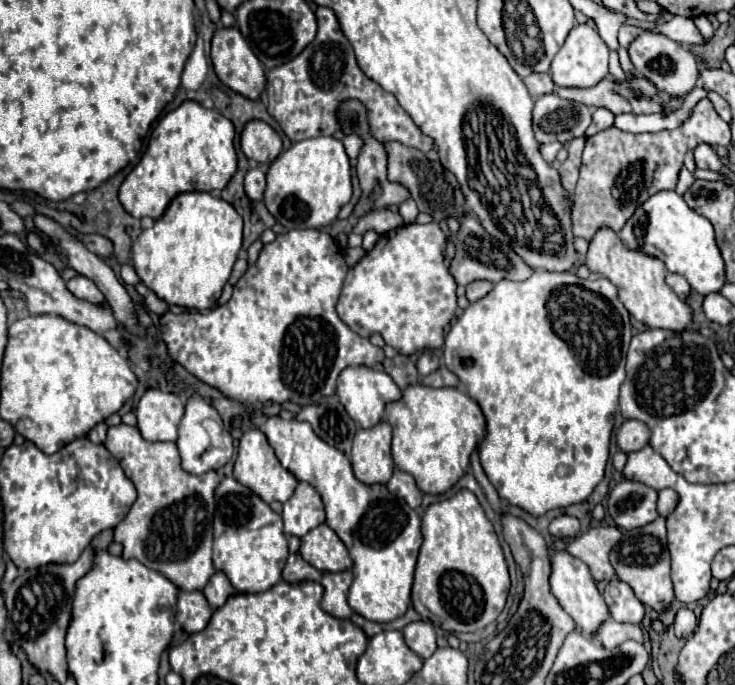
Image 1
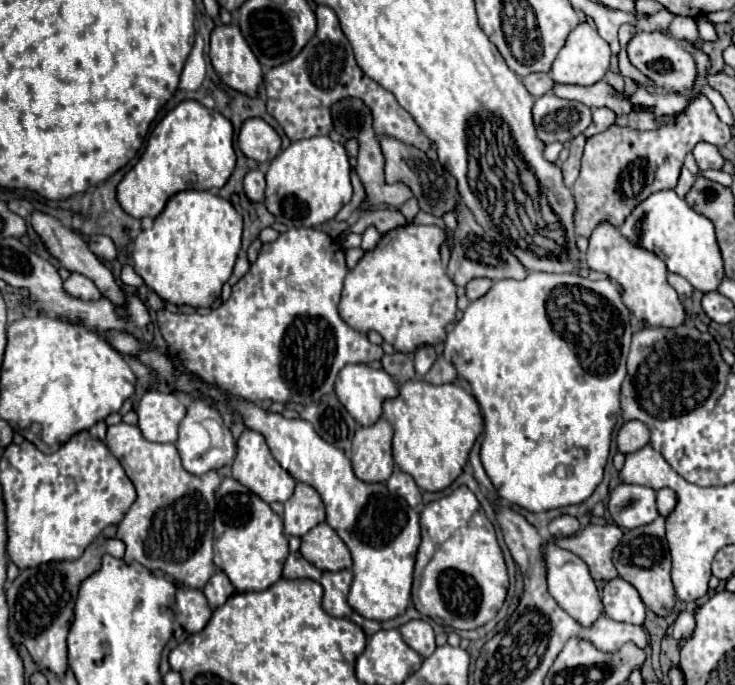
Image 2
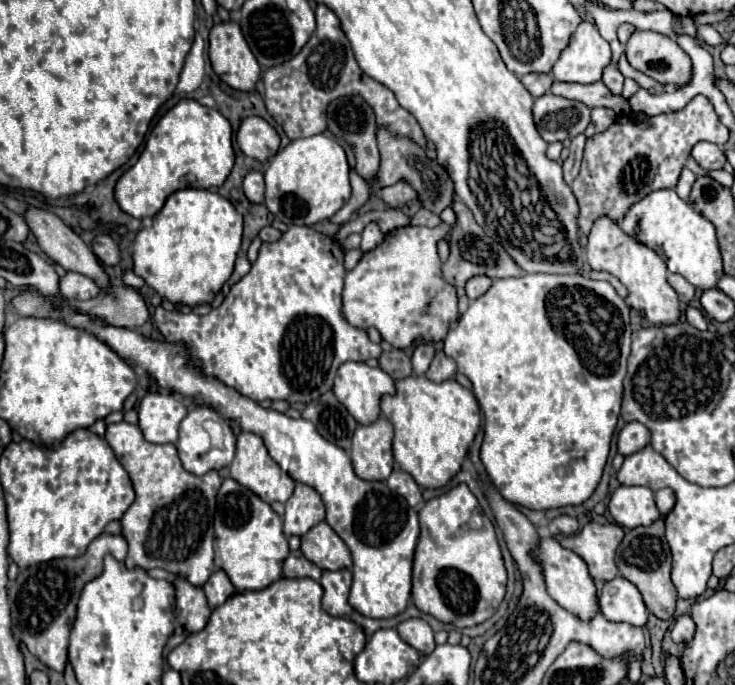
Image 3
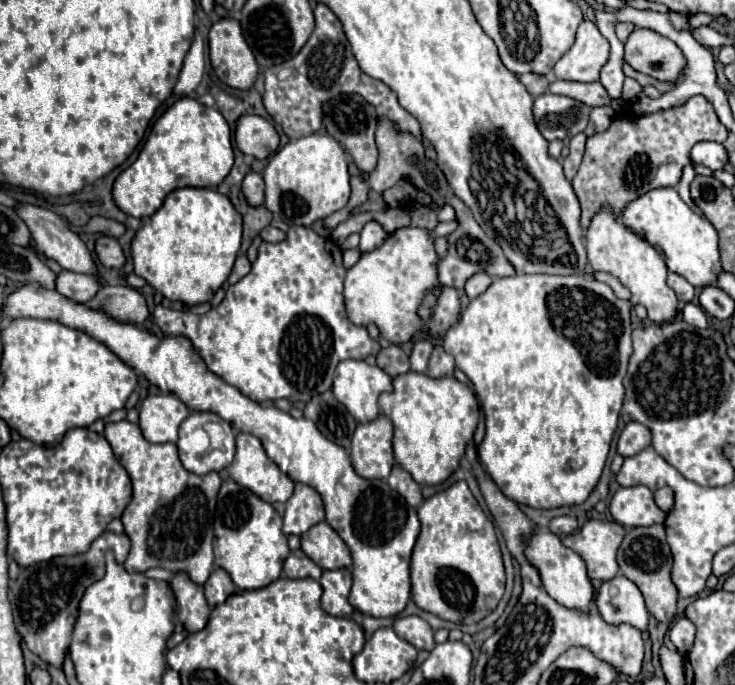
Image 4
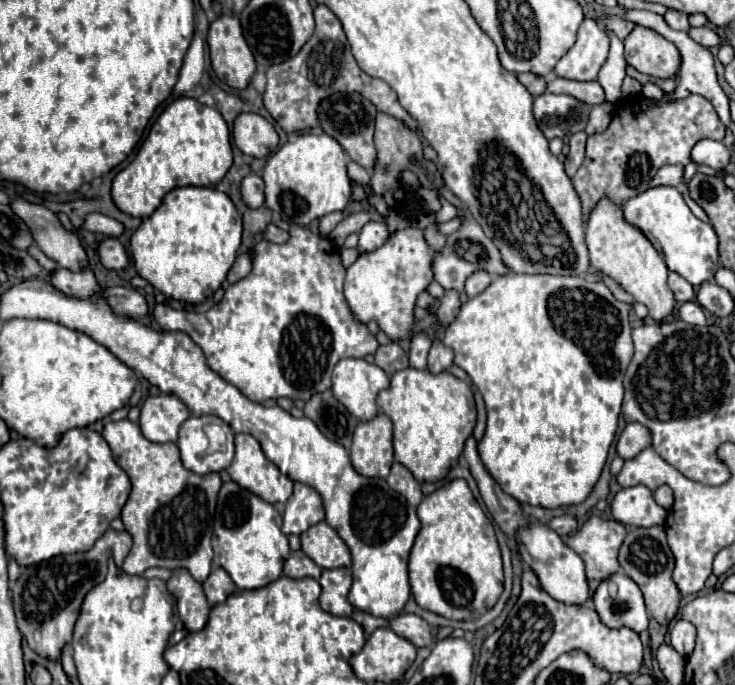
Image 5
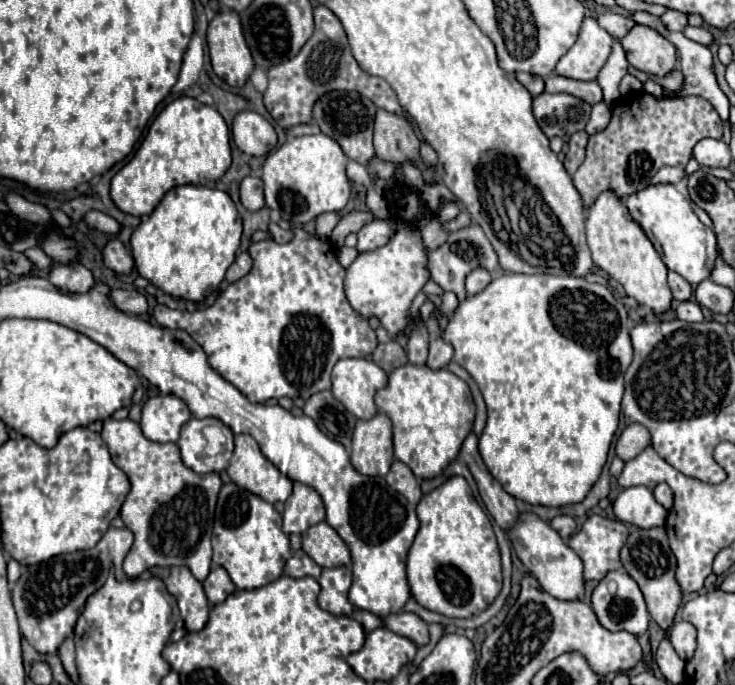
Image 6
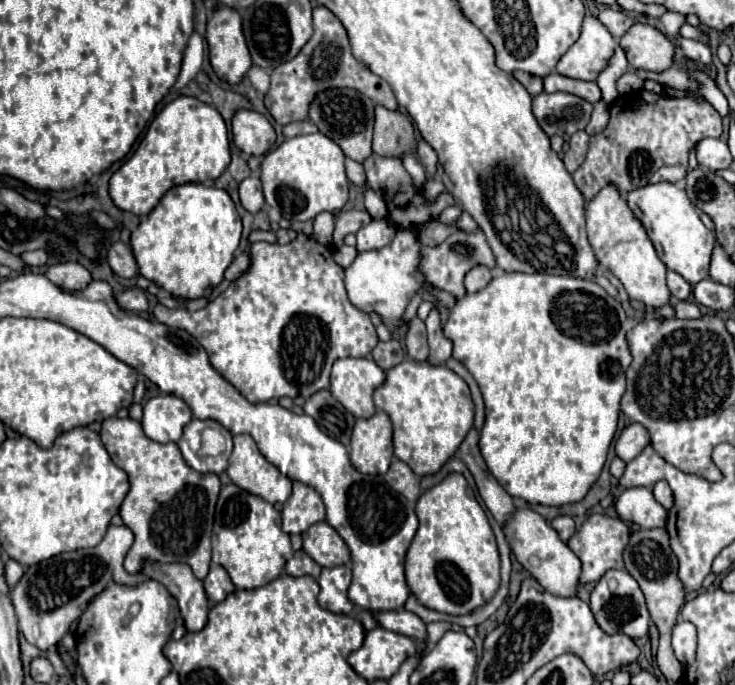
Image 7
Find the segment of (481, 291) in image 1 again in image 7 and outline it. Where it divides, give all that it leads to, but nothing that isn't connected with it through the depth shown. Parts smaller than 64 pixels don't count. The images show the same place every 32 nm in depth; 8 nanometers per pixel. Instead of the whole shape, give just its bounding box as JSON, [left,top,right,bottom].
[464,266,492,294]

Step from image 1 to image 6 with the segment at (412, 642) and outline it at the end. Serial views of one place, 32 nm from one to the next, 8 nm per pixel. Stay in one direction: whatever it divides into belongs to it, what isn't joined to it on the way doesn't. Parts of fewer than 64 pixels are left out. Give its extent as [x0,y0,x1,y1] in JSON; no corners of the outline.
[384,612,430,646]

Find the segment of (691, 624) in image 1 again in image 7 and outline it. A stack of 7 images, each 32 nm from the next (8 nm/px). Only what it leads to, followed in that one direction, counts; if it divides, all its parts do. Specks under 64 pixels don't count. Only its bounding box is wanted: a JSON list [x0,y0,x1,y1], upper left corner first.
[672,620,696,666]

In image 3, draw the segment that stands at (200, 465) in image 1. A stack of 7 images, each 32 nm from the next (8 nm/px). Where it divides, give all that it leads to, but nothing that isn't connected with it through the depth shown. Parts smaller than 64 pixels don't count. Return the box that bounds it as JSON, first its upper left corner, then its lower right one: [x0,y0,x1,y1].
[176,404,234,476]

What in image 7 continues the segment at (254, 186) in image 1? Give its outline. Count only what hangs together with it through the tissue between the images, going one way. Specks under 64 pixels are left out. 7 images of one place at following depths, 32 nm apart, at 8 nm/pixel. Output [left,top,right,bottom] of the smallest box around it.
[240,176,264,212]

